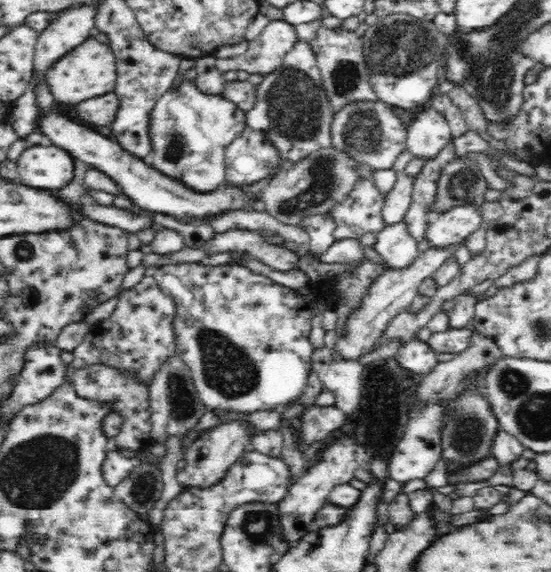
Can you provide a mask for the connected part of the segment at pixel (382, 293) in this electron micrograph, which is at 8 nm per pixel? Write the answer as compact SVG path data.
M462 236L460 240L453 241L452 244L423 245L416 252L416 256L410 260L410 264L402 268L392 268L390 271L382 273L363 296L362 308L351 314L347 320L347 335L338 340L337 347L340 353L344 353L346 359L356 359L374 350L373 345L377 338L386 328L388 320L398 314L402 308L411 306L413 298L416 297L419 284L425 278L431 277L448 259L451 259L460 247L465 246L468 236Z

